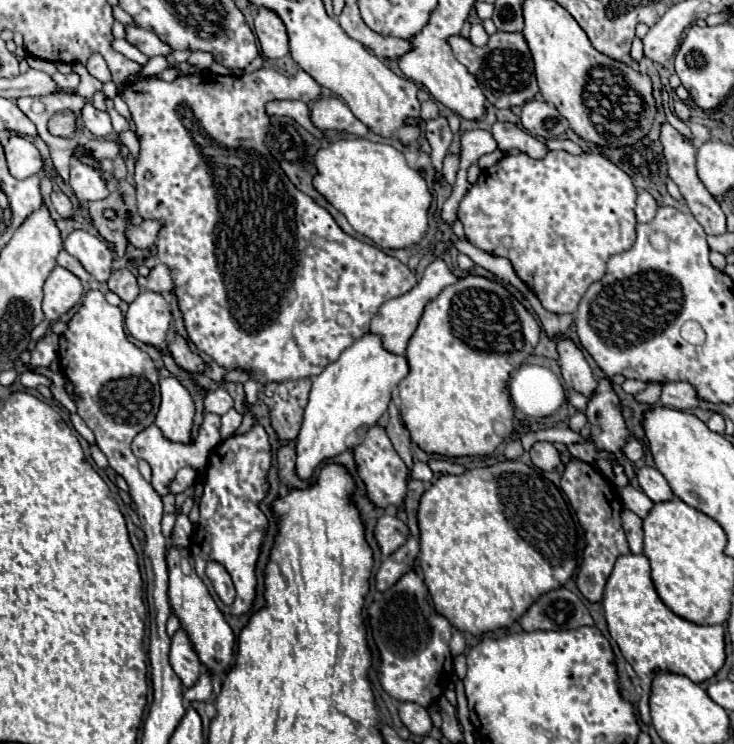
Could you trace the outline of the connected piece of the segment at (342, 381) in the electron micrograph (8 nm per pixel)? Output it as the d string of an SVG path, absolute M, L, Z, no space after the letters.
M366 334L360 340L356 340L350 348L346 348L340 358L332 364L328 364L324 368L324 372L320 376L314 378L312 382L312 390L310 390L310 398L308 404L304 408L304 418L302 418L302 426L300 432L296 436L296 474L302 480L310 480L314 470L320 466L320 462L334 458L350 448L354 448L356 444L362 442L364 434L368 432L370 426L374 426L378 422L378 418L386 412L388 402L392 398L392 388L408 374L408 362L404 356L396 356L390 354L382 348L382 342L378 336L374 334Z

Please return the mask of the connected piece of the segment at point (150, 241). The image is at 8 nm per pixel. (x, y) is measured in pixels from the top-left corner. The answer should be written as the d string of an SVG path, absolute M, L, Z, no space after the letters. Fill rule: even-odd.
M144 220L142 224L130 224L126 230L126 240L140 250L150 250L156 244L156 234L160 230L160 222L156 220Z

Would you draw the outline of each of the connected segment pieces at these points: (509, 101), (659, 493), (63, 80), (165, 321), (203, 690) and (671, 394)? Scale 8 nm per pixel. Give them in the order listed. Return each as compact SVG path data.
M496 32L490 36L488 44L478 48L468 42L464 36L452 36L450 40L454 58L468 68L468 72L480 82L484 96L496 108L514 108L532 100L538 92L534 64L528 50L528 44L520 32Z
M642 466L638 470L638 484L644 490L644 494L652 500L652 502L666 502L672 500L672 490L668 486L668 482L664 480L664 476L652 468L652 466Z
M54 72L52 74L52 80L56 82L56 86L58 88L62 88L62 90L70 90L70 92L74 92L76 90L76 86L78 86L78 74L60 74L60 72Z
M140 292L126 312L128 332L144 344L164 348L172 326L172 312L162 294Z
M209 672L203 673L197 683L184 691L184 697L190 701L206 701L212 695L212 677Z
M668 382L662 386L660 404L676 410L692 410L698 406L698 398L688 382Z

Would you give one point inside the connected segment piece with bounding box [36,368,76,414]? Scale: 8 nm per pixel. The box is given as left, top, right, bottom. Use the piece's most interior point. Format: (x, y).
(57, 379)

